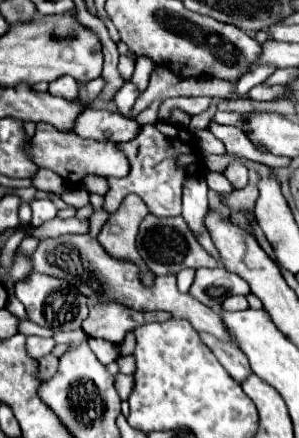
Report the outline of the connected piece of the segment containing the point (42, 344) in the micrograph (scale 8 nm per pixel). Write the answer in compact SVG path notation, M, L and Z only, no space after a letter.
M29 336L26 338L26 350L30 351L30 355L34 359L40 359L44 357L46 353L50 353L53 350L56 343L52 338L42 338L39 336Z

